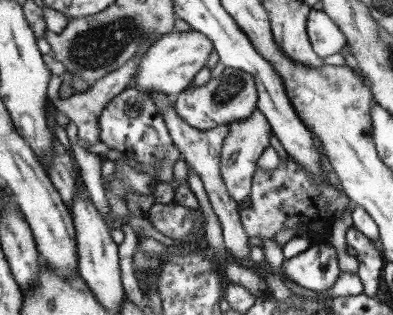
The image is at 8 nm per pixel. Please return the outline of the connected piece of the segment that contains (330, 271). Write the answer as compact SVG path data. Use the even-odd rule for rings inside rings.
M314 244L306 251L286 259L281 274L297 286L315 292L324 292L338 280L335 250L326 244Z

